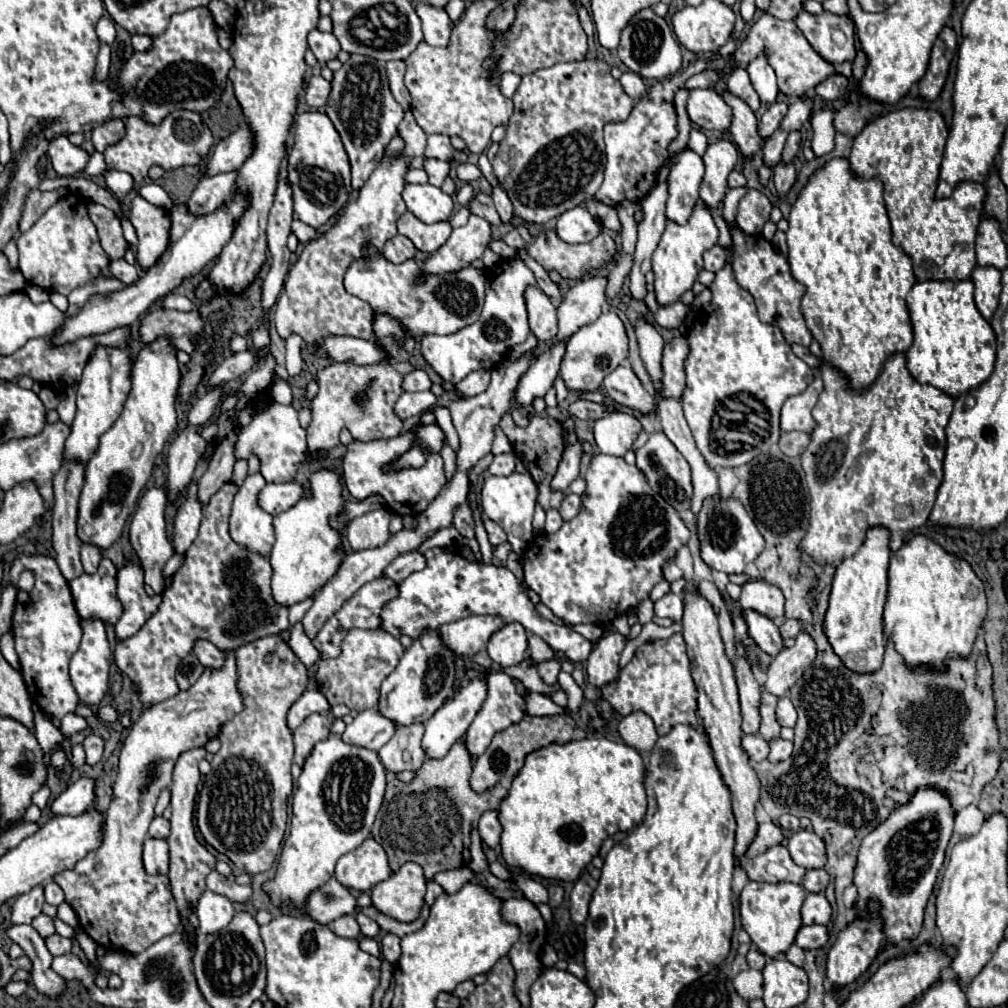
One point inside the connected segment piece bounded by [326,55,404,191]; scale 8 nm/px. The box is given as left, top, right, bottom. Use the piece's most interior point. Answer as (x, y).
(361, 107)

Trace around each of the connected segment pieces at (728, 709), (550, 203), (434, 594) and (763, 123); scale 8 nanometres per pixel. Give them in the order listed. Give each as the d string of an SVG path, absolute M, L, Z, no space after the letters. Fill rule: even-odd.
M696 591L686 593L684 597L684 619L682 619L682 635L688 645L688 657L690 657L690 669L694 675L694 685L698 687L698 715L702 719L702 725L708 735L708 743L712 747L712 755L716 759L718 771L722 775L722 781L730 789L732 797L732 811L736 817L736 857L742 857L750 845L750 841L756 835L756 817L754 807L760 799L760 781L754 773L754 769L748 765L748 755L744 753L740 739L742 739L742 715L740 715L740 703L738 703L738 689L734 681L734 669L730 659L726 657L724 643L720 639L718 631L718 619L712 611L712 605Z
M586 59L586 61L570 61L570 63L556 63L554 67L548 67L548 69L540 69L532 75L524 75L522 77L522 83L518 85L514 97L514 115L510 117L510 123L506 127L506 137L500 141L500 151L496 153L494 161L492 161L492 167L494 167L494 175L496 179L500 181L502 189L508 193L512 205L514 205L514 213L522 219L526 219L526 223L546 223L558 215L562 215L564 211L588 201L596 189L600 187L602 183L602 175L604 175L604 165L606 165L606 153L604 153L604 139L602 139L602 129L604 129L604 123L610 123L610 121L626 121L632 107L634 107L634 99L626 95L626 91L622 89L620 81L614 79L610 75L610 65L602 59Z
M434 547L424 551L426 567L422 571L414 571L404 581L398 583L398 597L390 599L386 607L382 607L382 627L396 639L400 635L408 635L418 639L424 629L436 629L444 623L464 619L468 615L498 615L504 623L520 623L530 633L542 637L554 651L564 651L572 663L584 663L590 655L590 641L580 633L554 625L544 619L534 603L528 599L524 589L512 571L498 565L486 565L482 561L468 561L460 555L456 547Z
M772 103L772 105L766 109L766 113L762 115L762 119L760 119L760 123L758 123L760 135L762 135L764 139L770 137L770 135L780 127L786 111L788 111L788 105L786 105L786 103Z

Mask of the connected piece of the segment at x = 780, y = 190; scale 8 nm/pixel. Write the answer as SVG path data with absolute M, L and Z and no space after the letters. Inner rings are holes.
M776 165L774 167L774 175L772 175L772 181L774 181L774 187L776 187L776 193L780 199L784 199L792 187L796 179L796 171L794 171L794 165Z

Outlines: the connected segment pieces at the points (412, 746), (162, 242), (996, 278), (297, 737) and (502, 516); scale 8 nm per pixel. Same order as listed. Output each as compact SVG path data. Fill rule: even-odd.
M422 725L398 727L394 737L378 751L382 767L392 775L402 771L418 771L426 761L426 753L420 745L422 735L424 735Z
M138 195L132 201L130 219L138 235L136 261L140 263L140 267L150 269L168 247L170 215L166 209L150 205L146 199Z
M976 267L972 271L976 307L986 321L992 319L992 315L998 307L998 299L1002 293L1000 277L1002 277L1002 273L996 267Z
M310 715L304 719L304 723L294 731L294 761L302 767L306 757L310 755L314 743L330 737L330 725L332 717L326 715Z
M514 471L508 477L494 477L494 475L486 477L482 491L480 491L482 511L506 531L508 541L514 545L514 551L518 555L522 555L532 541L532 517L534 517L536 497L538 497L538 487L536 487L534 479L530 475L522 475L518 471Z

